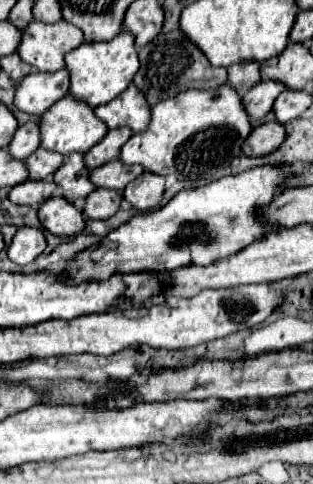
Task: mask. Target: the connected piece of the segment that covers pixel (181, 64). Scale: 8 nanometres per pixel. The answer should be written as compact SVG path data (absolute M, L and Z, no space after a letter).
M182 31L160 33L138 51L138 57L140 69L132 83L146 95L146 101L150 105L156 105L158 101L168 97L176 97L176 93L184 89L216 89L226 83L226 69L212 67L204 53L190 39L186 39Z

